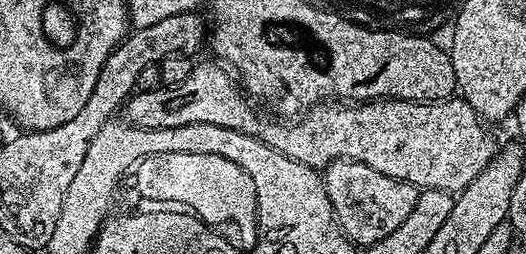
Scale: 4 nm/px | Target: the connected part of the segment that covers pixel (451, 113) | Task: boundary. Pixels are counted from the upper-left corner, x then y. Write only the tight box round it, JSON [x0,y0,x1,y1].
[126,63,498,194]

